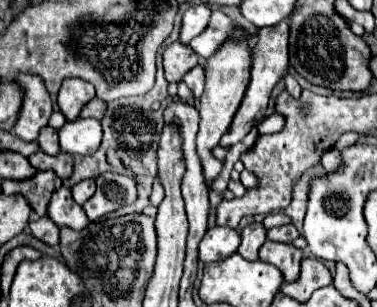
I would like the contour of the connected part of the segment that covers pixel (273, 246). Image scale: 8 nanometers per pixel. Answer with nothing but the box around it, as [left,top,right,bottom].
[259,240,303,282]

